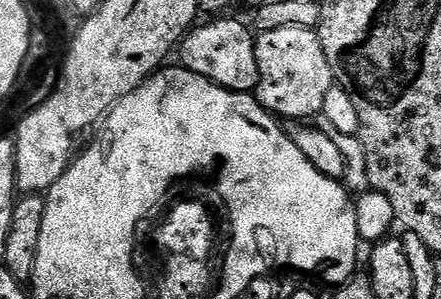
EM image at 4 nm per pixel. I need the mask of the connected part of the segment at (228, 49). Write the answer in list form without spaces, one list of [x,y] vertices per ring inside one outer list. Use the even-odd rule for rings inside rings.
[[[220,16],[208,20],[205,26],[197,25],[188,31],[178,43],[179,65],[194,72],[216,86],[233,90],[236,94],[255,91],[258,84],[258,56],[253,31],[232,16]]]

